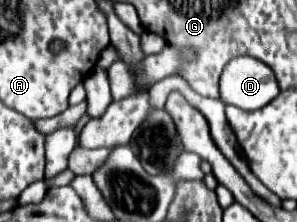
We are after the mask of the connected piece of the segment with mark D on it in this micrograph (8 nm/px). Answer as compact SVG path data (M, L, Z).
M252 57L232 59L220 77L222 101L244 111L262 109L276 95L280 95L280 87L274 71Z

